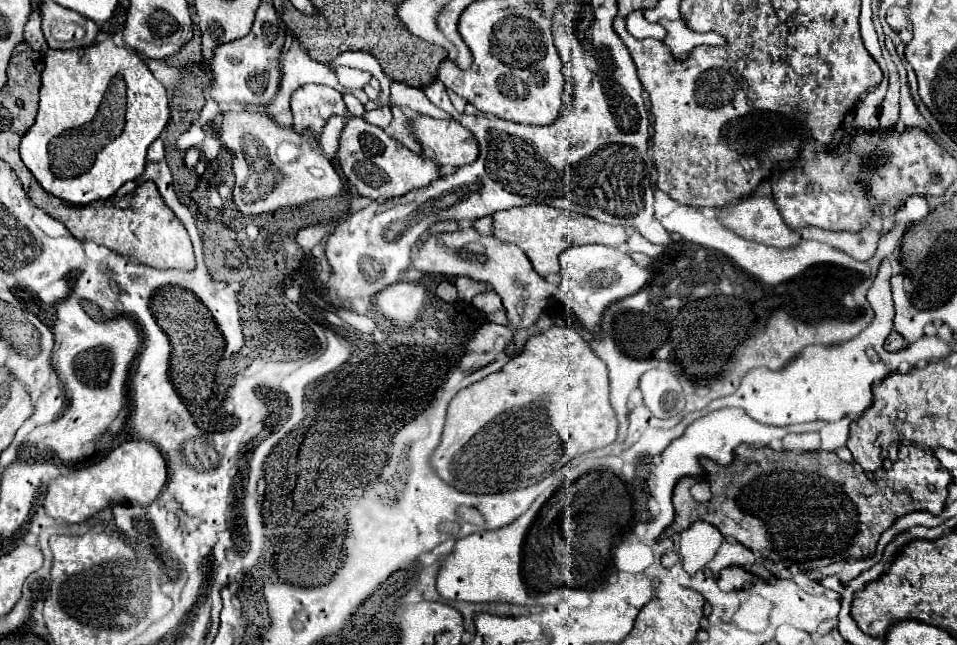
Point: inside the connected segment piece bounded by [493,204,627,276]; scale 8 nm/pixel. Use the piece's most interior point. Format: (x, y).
(542, 232)

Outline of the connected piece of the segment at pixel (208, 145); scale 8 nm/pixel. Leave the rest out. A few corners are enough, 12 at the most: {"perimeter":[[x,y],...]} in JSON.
{"perimeter":[[213,134],[205,138],[203,152],[209,160],[217,158],[221,142]]}

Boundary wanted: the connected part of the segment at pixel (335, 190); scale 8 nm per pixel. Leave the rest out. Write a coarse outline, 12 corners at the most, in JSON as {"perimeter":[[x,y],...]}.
{"perimeter":[[267,114],[211,126],[245,216],[345,196],[309,132]]}

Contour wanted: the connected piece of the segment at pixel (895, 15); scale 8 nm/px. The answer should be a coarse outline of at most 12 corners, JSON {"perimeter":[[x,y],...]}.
{"perimeter":[[905,8],[887,10],[887,22],[893,30],[909,28]]}

